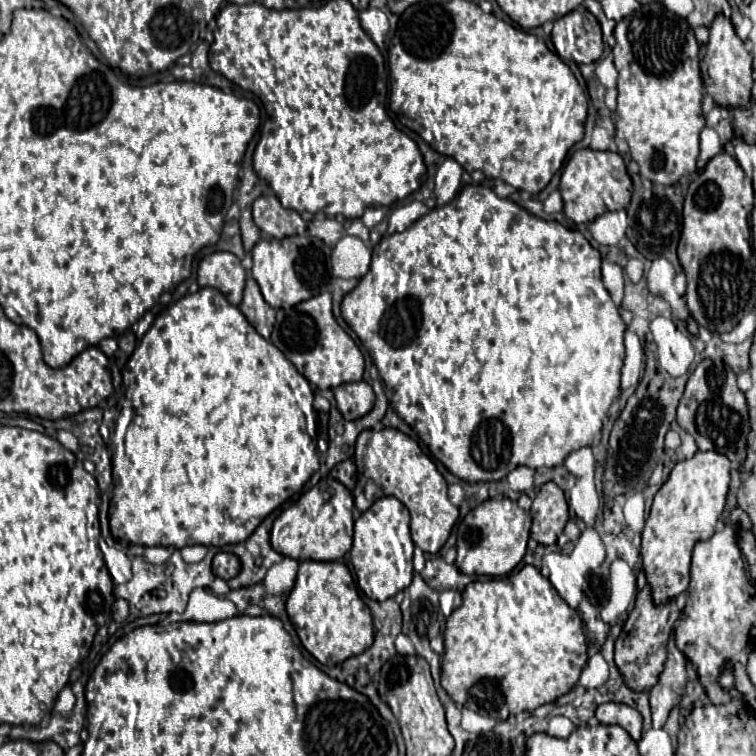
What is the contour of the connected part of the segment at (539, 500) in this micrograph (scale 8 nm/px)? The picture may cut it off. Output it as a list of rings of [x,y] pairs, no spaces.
[[[545,483],[533,499],[529,515],[533,519],[531,537],[541,545],[555,545],[569,519],[565,493],[555,483]]]

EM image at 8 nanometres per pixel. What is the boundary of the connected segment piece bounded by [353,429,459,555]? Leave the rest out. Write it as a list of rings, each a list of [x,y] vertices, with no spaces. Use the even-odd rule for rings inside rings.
[[[381,429],[381,431],[363,431],[355,443],[355,467],[357,467],[357,485],[353,489],[355,509],[367,511],[371,501],[363,495],[365,479],[373,479],[377,485],[375,495],[393,495],[397,497],[411,513],[411,537],[417,547],[425,553],[437,553],[459,517],[459,509],[447,499],[447,483],[443,475],[437,471],[435,463],[421,451],[419,443],[399,429]],[[437,495],[437,497],[435,497]],[[441,495],[441,497],[439,497]]]

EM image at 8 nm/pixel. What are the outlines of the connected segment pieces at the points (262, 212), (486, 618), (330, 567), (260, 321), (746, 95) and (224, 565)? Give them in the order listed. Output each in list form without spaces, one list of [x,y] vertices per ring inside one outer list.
[[[263,195],[253,203],[255,225],[275,239],[301,235],[307,231],[308,223],[299,213],[283,209],[275,195]]]
[[[525,565],[519,573],[511,573],[511,575],[505,575],[505,577],[499,577],[499,579],[489,579],[489,581],[471,581],[465,591],[463,591],[463,605],[459,609],[455,609],[449,619],[447,619],[447,627],[443,631],[445,635],[445,655],[443,655],[443,661],[441,661],[441,685],[443,689],[449,693],[449,697],[453,697],[453,701],[465,709],[471,709],[483,717],[493,717],[497,719],[500,717],[506,720],[509,715],[517,715],[517,713],[529,713],[533,709],[537,709],[539,705],[545,705],[545,703],[553,703],[555,699],[559,699],[561,695],[569,693],[577,681],[579,681],[579,675],[583,671],[583,665],[587,663],[587,639],[585,639],[585,633],[583,633],[583,621],[581,621],[581,615],[571,609],[561,597],[559,593],[553,593],[553,585],[551,581],[547,581],[547,577],[543,577],[539,573],[537,567],[533,565]]]
[[[301,561],[295,587],[287,599],[287,613],[303,647],[327,667],[363,653],[373,643],[369,607],[359,597],[353,575],[341,561]]]
[[[253,277],[247,279],[243,303],[239,305],[239,309],[247,317],[247,321],[257,329],[257,333],[263,335],[265,339],[269,339],[273,325],[275,325],[275,311],[263,299],[261,289]]]
[[[717,15],[709,27],[709,43],[705,47],[704,55],[700,62],[700,71],[704,81],[705,91],[713,97],[719,107],[737,109],[749,107],[751,103],[751,53],[745,49],[745,43],[737,37],[731,21],[725,15]]]
[[[221,551],[213,557],[213,575],[215,577],[221,577],[221,579],[229,581],[239,573],[239,569],[241,569],[241,561],[233,553],[223,553]]]

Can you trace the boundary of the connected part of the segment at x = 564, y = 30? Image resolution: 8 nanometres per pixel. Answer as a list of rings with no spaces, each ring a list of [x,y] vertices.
[[[571,11],[553,25],[551,39],[565,61],[595,63],[603,55],[601,25],[589,11]]]

